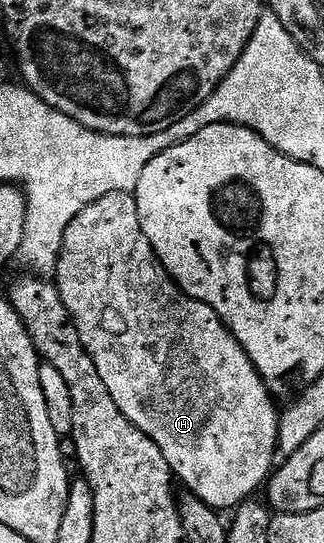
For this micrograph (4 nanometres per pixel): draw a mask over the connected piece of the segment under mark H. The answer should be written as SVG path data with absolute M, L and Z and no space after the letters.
M118 191L106 195L93 201L93 205L81 209L77 217L73 217L73 221L65 229L61 257L53 279L65 301L65 309L69 309L71 320L75 322L75 328L89 357L93 357L93 365L97 365L97 373L101 373L101 381L105 381L105 389L109 389L109 397L117 401L117 409L125 413L127 420L137 429L141 429L141 433L149 436L157 445L157 449L161 449L165 461L171 467L172 476L180 484L183 482L187 486L184 488L190 494L201 497L205 505L216 509L224 509L223 507L235 509L245 500L252 498L257 492L255 490L259 486L260 490L268 482L277 463L280 408L275 408L277 403L267 387L267 382L259 376L253 361L249 361L245 349L241 349L241 345L231 336L229 329L217 317L217 313L209 309L209 305L191 299L185 292L180 291L167 270L163 268L161 261L155 255L153 245L149 245L149 237L145 237L145 229L141 229L141 217L137 213L134 194Z

